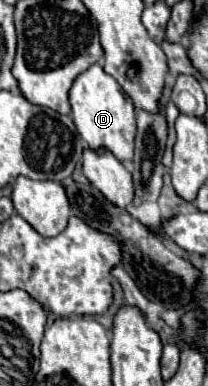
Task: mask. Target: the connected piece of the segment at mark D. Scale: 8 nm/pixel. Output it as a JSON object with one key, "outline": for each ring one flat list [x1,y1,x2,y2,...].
{"outline":[[93,63,87,71,83,71,69,89,71,115,77,125,79,135,87,141,91,149,105,147,113,151,119,161,127,161,133,157,133,141,135,141,135,109,119,87,119,83,103,71,99,63]]}

